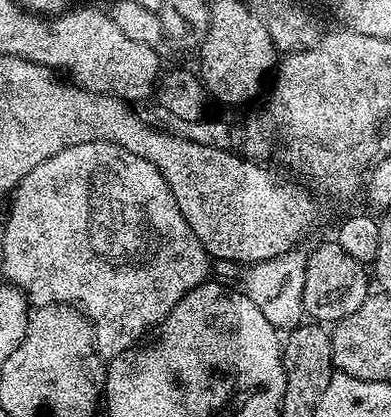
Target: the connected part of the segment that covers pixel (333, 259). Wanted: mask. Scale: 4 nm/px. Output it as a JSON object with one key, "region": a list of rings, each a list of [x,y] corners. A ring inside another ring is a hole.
{"region":[[[329,239],[326,245],[318,247],[314,253],[308,254],[307,267],[305,268],[305,278],[303,279],[303,307],[305,313],[308,314],[314,322],[317,323],[336,323],[347,319],[347,315],[355,315],[355,311],[359,311],[359,307],[363,307],[363,303],[371,295],[369,289],[369,281],[371,285],[371,273],[359,259],[351,259],[351,255],[347,255],[347,251],[343,251],[343,247],[337,245],[336,240]]]}

